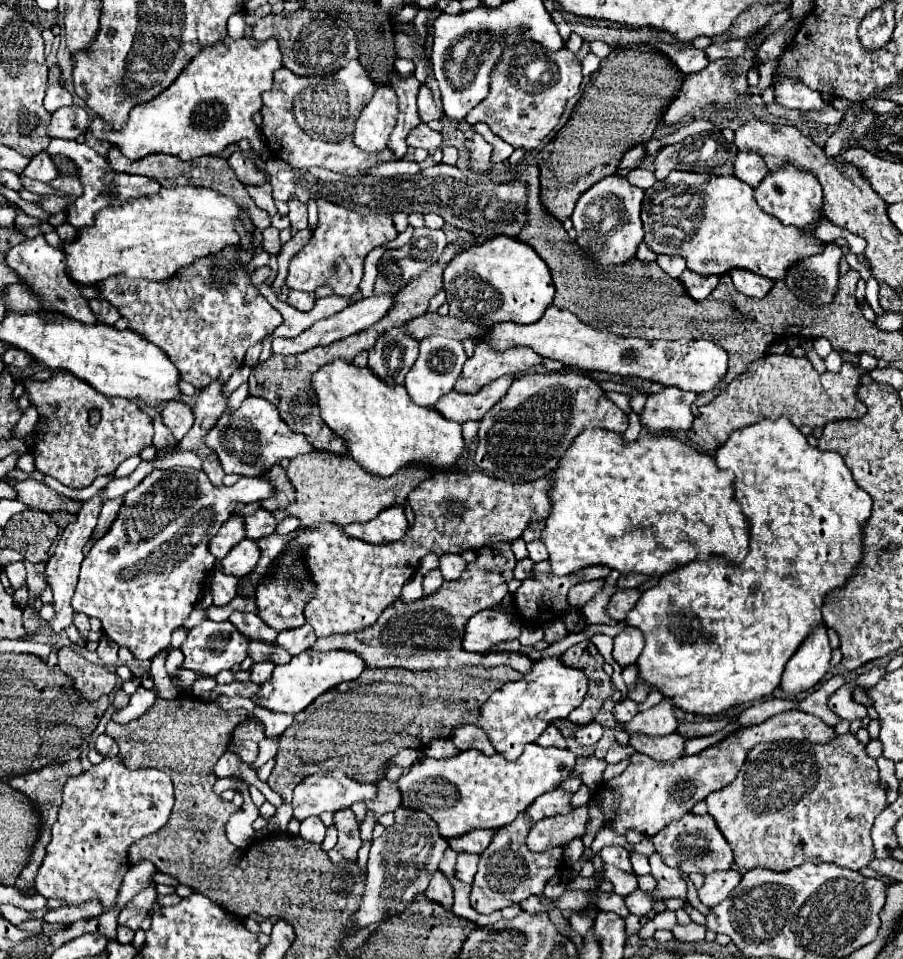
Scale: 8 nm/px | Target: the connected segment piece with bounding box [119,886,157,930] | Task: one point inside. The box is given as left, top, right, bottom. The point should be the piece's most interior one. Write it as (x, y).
(134, 913)

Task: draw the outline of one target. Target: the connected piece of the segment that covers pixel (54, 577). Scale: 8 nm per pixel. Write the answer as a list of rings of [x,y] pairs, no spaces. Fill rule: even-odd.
[[[103,490],[97,492],[93,498],[89,498],[87,502],[81,504],[81,510],[75,518],[75,522],[67,524],[67,528],[63,530],[63,536],[61,540],[57,542],[57,548],[55,548],[55,554],[51,556],[51,560],[47,562],[47,568],[43,572],[43,578],[47,580],[47,584],[53,588],[53,604],[55,604],[55,620],[53,622],[47,622],[49,628],[53,628],[53,632],[59,632],[67,626],[73,624],[73,606],[71,606],[71,596],[73,596],[73,590],[77,586],[77,576],[79,576],[79,568],[81,568],[81,562],[83,562],[83,546],[87,544],[95,524],[97,524],[97,518],[99,518],[99,512],[101,512],[101,506],[103,506],[105,498],[103,498]]]

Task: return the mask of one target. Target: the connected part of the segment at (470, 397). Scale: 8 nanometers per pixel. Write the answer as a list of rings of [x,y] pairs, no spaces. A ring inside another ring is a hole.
[[[505,374],[503,378],[497,378],[495,382],[483,386],[483,390],[475,394],[459,394],[451,390],[435,404],[435,410],[439,410],[445,418],[455,420],[459,424],[469,420],[481,420],[507,394],[513,380],[515,378]]]

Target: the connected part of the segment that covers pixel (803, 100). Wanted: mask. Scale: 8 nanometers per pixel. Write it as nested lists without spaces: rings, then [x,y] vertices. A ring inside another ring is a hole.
[[[773,76],[773,86],[775,86],[775,96],[781,106],[787,106],[789,110],[799,110],[803,116],[811,110],[823,110],[823,106],[829,106],[819,92],[807,88],[799,80],[785,78],[777,80]]]

